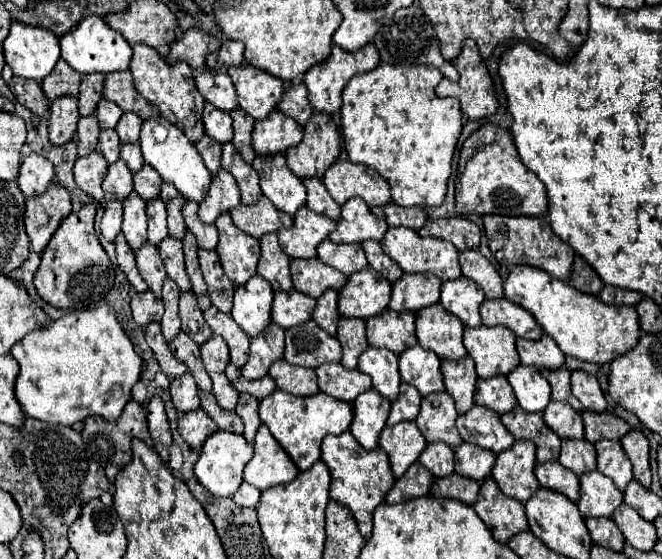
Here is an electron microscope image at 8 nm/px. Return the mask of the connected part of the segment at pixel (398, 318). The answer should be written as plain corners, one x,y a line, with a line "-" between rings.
387,309
381,315
369,317
367,319
367,339
371,347
385,347
401,355
407,347
417,345
415,313
411,311
395,313

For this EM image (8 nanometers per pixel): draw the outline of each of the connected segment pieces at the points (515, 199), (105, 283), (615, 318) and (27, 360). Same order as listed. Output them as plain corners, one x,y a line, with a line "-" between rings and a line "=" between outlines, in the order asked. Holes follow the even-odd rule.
485,123
475,133
471,133
465,143
461,145
457,169
461,169
457,177
457,191
455,191
455,209
457,215
527,215
527,217
541,217
547,213
547,195
545,185
539,177
529,171
517,153
513,137
509,131
501,129
499,125
=
83,205
79,211
67,215
57,233
51,237
47,249
41,255
39,269
35,273
35,287
43,301
59,309
89,309
101,301
113,285
113,267
103,251
95,229
95,205
=
515,265
515,269
509,271
503,289
505,299
527,309
537,319
541,329
555,339
555,343
567,357
575,357
589,363
609,363
627,349
631,349
639,339
635,307
603,305
603,301
599,301
597,297
579,293
565,281
551,277
541,269
529,265
=
99,305
97,309
89,311
71,311
57,321
51,321
47,327
25,335
11,347
11,353
21,367
15,381
15,397
23,413
53,425
73,425
75,421
85,421
91,415
101,415
107,421
115,421
125,403
131,399
131,387
141,375
141,357
135,353
131,339
121,329
115,311
109,305
-
113,385
121,385
125,393
121,399
109,397
109,389

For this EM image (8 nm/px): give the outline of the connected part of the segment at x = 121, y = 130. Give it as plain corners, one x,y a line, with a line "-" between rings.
123,113
119,119
119,125
115,127
121,143
137,143
141,125
143,125
143,121
135,113

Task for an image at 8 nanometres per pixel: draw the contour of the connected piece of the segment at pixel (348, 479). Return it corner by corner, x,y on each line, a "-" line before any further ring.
345,431
341,435
327,435
321,443
321,461
329,467
331,471
331,499
345,505
359,527
359,533
367,541
371,537
371,527
373,527
373,511
377,505
383,503
385,495
391,491
391,485
395,483
395,477
389,467
387,453
377,447
373,451
365,451
355,437

